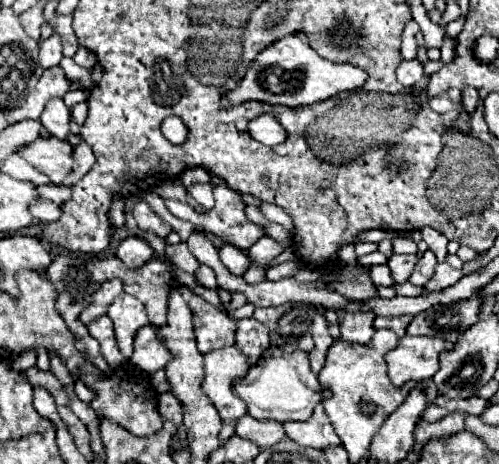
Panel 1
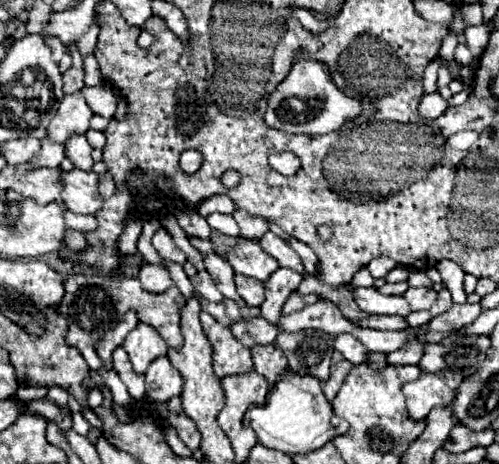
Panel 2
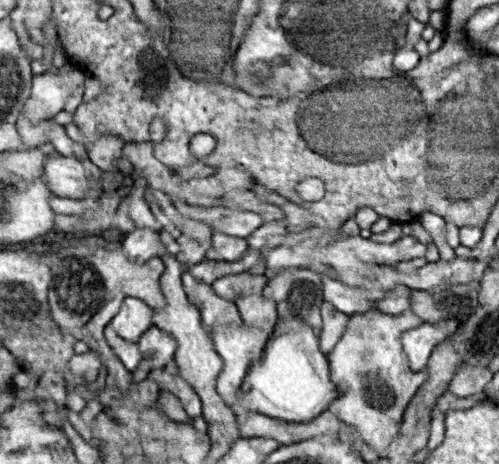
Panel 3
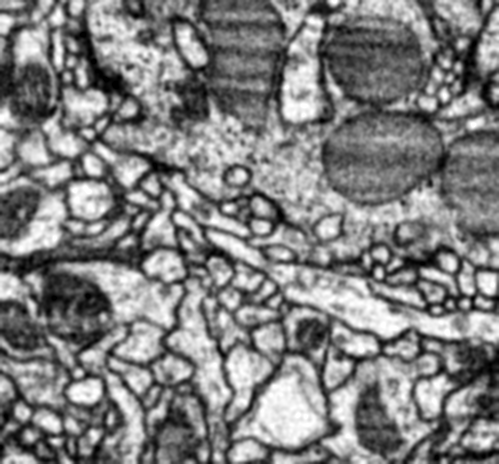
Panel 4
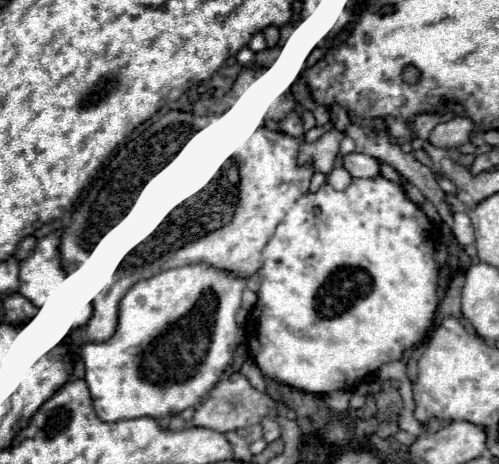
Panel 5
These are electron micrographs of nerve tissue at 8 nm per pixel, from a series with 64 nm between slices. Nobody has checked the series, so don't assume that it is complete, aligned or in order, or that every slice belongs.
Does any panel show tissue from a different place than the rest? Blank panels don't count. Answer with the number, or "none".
5

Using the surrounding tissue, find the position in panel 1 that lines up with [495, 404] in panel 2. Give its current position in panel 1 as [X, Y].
[479, 369]

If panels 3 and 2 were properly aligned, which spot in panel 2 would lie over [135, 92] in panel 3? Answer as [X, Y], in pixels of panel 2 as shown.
[169, 123]

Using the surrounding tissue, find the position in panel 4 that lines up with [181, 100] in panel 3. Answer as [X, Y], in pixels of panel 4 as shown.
[220, 133]

